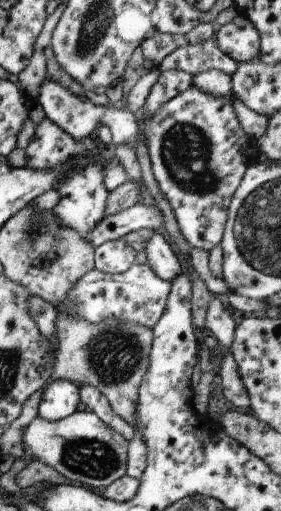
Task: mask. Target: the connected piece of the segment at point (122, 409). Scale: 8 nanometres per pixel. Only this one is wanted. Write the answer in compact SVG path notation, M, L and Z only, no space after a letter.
M56 312L56 350L52 374L48 382L57 379L70 380L79 385L96 387L108 400L112 412L119 416L128 426L132 426L134 436L127 446L126 470L128 477L139 479L146 468L146 444L138 432L134 408L137 392L144 372L148 370L148 355L152 346L152 329L140 324L104 320L102 323L90 324L80 316Z

